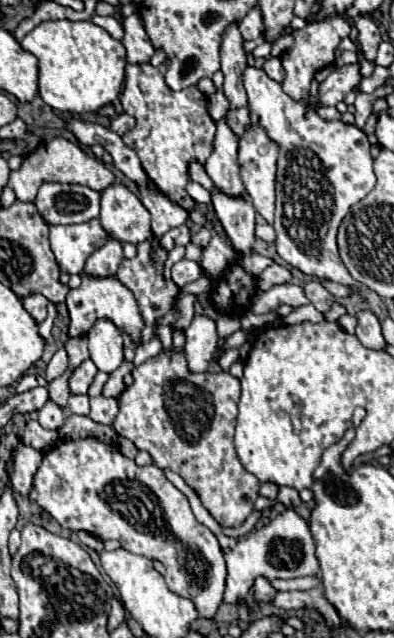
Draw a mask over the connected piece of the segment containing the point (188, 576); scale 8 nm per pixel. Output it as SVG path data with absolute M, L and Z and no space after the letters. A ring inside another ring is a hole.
M96 437L62 441L44 453L34 475L30 501L48 511L64 529L88 531L102 541L116 539L130 553L158 559L166 567L166 585L170 591L194 601L200 617L212 619L222 603L226 563L212 531L196 521L190 503L162 473L150 465L140 467L124 457L118 447ZM196 549L208 563L202 575L196 575L186 561L186 553Z

